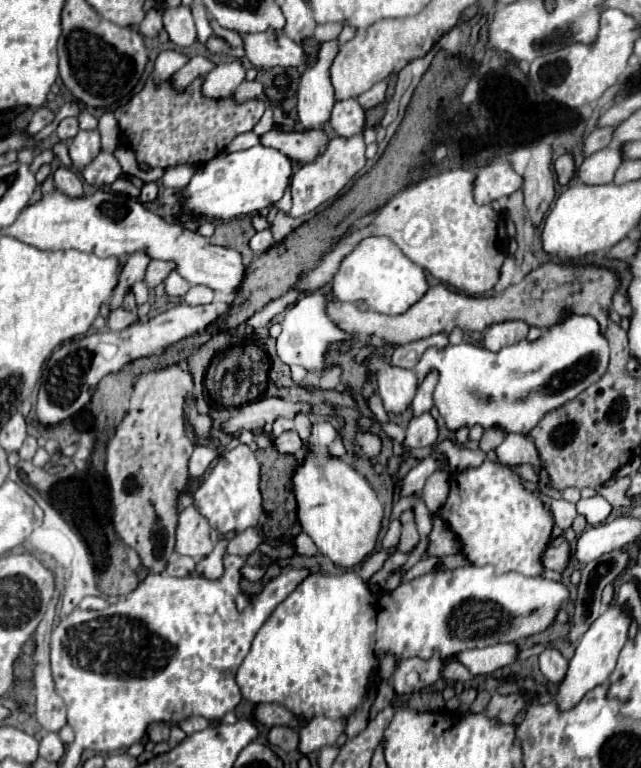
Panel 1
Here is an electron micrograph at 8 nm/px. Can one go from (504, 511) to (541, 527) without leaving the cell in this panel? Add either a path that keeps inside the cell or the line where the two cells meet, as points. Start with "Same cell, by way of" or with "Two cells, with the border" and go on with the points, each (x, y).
Same cell, by way of (521, 522)

